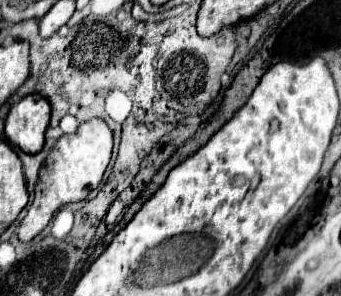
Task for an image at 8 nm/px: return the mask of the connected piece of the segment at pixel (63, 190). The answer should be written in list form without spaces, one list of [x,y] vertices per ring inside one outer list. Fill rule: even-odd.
[[[93,118],[87,122],[81,122],[77,132],[63,134],[55,146],[51,148],[49,156],[45,158],[39,180],[35,186],[35,198],[33,204],[27,210],[27,216],[21,220],[17,228],[17,236],[21,242],[31,242],[55,216],[55,212],[69,204],[79,202],[89,196],[91,190],[95,190],[103,178],[103,172],[111,160],[111,148],[113,148],[113,134],[109,126],[101,118]]]

